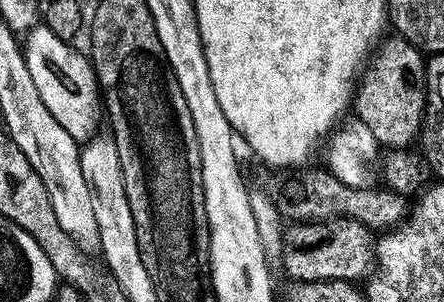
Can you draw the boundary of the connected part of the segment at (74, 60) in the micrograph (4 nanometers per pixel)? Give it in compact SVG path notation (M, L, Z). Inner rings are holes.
M38 23L28 30L23 37L22 55L27 65L27 70L31 74L31 79L43 104L49 113L55 117L57 123L71 135L78 143L83 143L90 139L96 132L96 117L99 117L99 90L96 77L93 73L93 66L84 52L79 53L73 49L73 45L57 37L53 31L49 30L45 24Z

